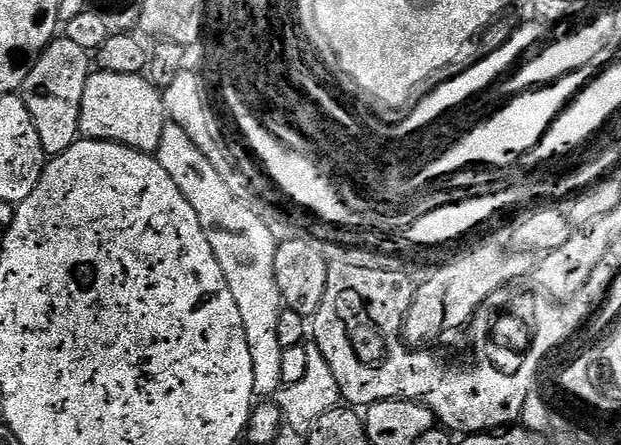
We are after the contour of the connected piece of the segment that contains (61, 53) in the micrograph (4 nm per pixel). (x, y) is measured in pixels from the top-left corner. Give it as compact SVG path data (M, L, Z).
M58 36L41 53L27 80L21 85L20 96L27 104L27 112L31 112L31 120L35 120L35 132L39 132L39 144L43 144L46 155L56 156L67 152L67 148L78 141L83 88L87 88L90 73L90 51L79 48L79 44L67 37Z

